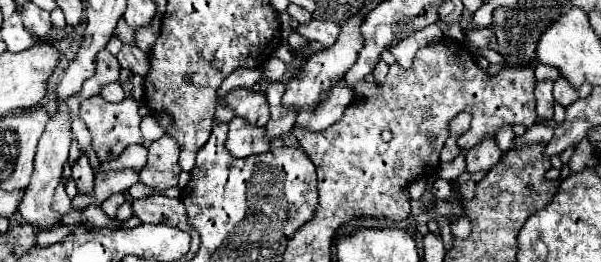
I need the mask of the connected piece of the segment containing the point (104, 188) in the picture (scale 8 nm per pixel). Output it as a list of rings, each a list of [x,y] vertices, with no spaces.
[[[122,169],[122,171],[100,171],[96,173],[96,187],[94,195],[76,195],[72,199],[72,205],[82,209],[88,205],[102,205],[112,193],[128,191],[132,185],[140,181],[140,173],[136,169]]]

